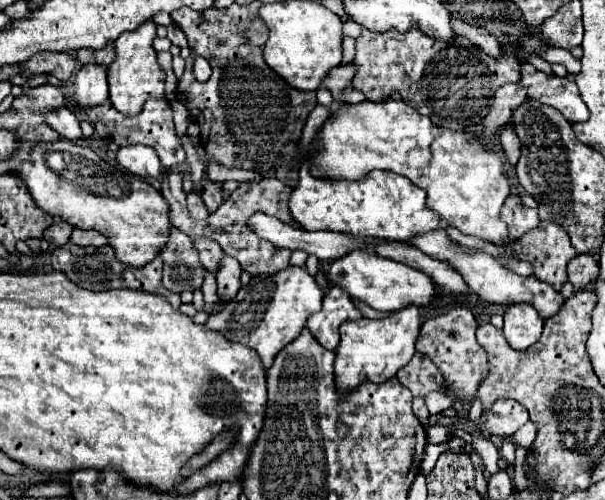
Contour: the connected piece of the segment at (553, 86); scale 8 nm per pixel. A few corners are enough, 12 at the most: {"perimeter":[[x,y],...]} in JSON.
{"perimeter":[[522,65],[528,99],[558,109],[568,121],[587,121],[589,110],[572,79]]}

